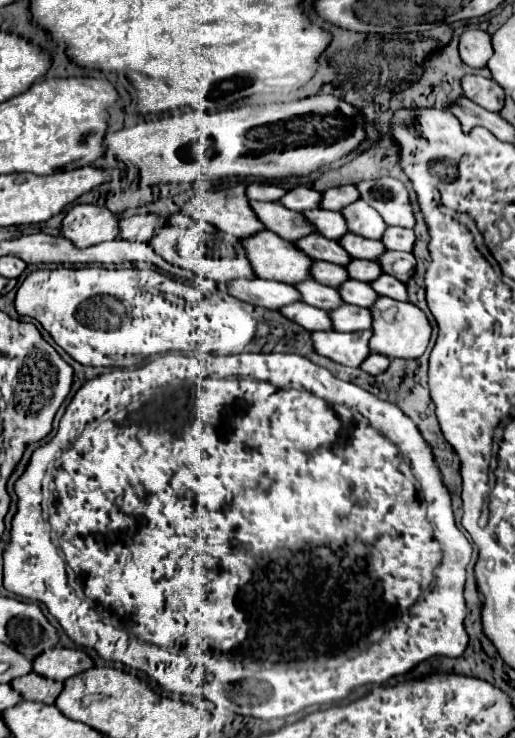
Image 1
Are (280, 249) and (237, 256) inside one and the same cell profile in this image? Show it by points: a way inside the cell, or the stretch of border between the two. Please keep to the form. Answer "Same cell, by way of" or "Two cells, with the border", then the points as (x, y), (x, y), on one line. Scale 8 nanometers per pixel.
Two cells, with the border (242, 241), (244, 247), (247, 249), (247, 256), (249, 257), (251, 266), (253, 267), (253, 270), (255, 271), (255, 274), (258, 277)

